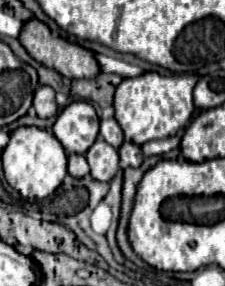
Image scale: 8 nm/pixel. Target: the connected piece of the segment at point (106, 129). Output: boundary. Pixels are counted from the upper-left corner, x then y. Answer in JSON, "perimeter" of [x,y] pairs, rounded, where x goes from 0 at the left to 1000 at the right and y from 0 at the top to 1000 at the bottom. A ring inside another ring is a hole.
{"perimeter":[[[453,416],[444,430],[444,472],[462,479],[471,500],[489,500],[507,521],[524,521],[551,493],[551,472],[542,472],[542,451],[524,437],[516,416]]]}

